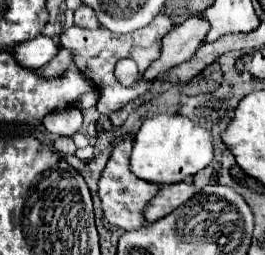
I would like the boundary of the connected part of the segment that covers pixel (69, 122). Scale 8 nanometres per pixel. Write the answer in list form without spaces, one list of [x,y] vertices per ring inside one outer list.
[[[74,107],[70,109],[70,113],[54,113],[54,117],[46,117],[46,121],[42,123],[52,135],[72,137],[82,127],[82,113]]]

